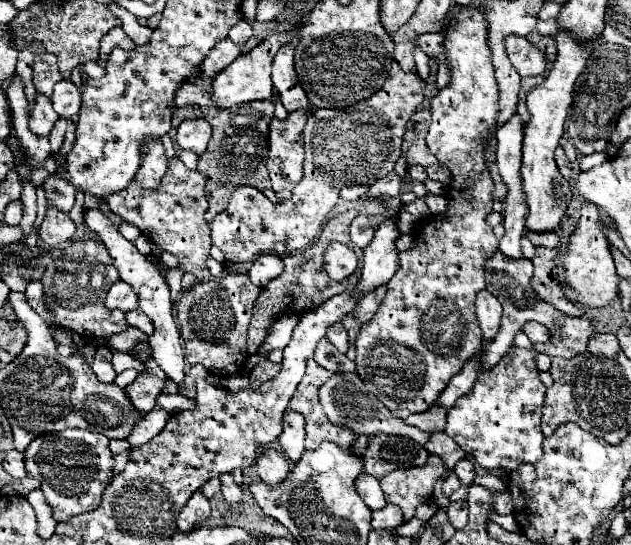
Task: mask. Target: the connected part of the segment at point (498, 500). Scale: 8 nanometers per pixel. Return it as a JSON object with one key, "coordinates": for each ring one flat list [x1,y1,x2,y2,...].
{"coordinates":[[500,491,500,493,494,493,494,511,500,513,500,515,508,515,512,513,512,497,508,491]]}

